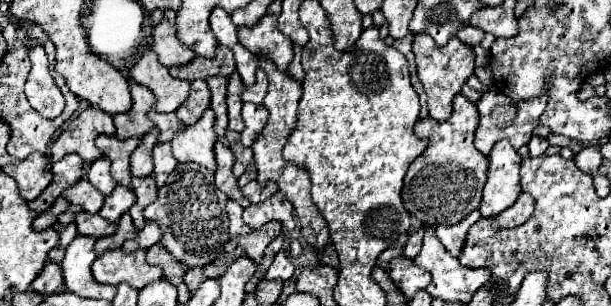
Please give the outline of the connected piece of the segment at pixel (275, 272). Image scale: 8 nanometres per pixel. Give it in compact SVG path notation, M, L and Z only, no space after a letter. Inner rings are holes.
M278 251L270 269L266 271L266 279L290 279L294 275L294 265L292 261L288 259L288 253L286 251Z

